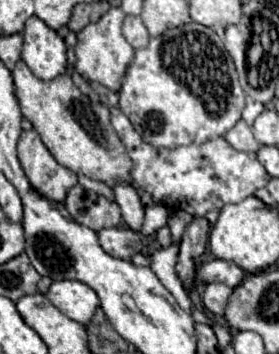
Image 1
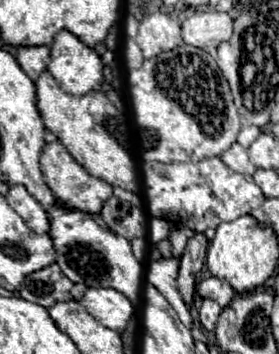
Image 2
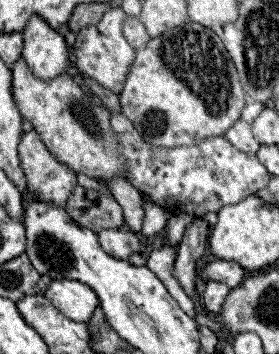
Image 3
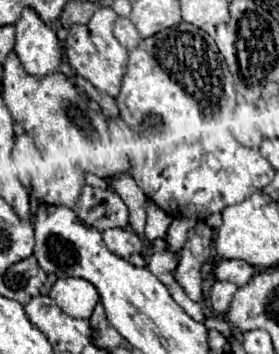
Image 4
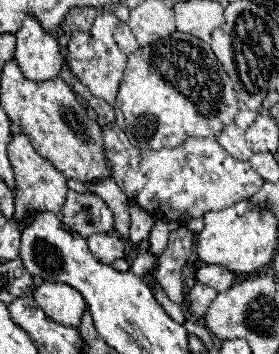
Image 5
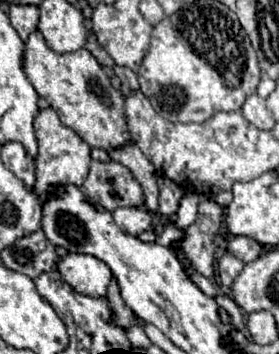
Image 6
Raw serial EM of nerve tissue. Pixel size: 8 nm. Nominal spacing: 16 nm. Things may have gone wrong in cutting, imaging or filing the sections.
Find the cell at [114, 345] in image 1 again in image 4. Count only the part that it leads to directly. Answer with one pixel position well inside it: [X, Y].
[106, 336]

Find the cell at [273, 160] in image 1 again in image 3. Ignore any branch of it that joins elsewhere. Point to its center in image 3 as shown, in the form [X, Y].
[272, 158]

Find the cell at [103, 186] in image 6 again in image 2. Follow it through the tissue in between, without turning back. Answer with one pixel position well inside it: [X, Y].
[122, 217]

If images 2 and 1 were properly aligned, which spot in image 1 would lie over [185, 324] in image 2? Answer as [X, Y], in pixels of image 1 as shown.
[185, 310]

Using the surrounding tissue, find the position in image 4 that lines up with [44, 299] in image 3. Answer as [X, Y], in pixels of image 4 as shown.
[49, 299]

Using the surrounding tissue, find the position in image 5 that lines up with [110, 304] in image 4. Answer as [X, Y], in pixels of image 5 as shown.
[98, 314]

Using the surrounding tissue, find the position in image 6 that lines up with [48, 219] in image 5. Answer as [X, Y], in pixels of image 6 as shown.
[70, 190]

